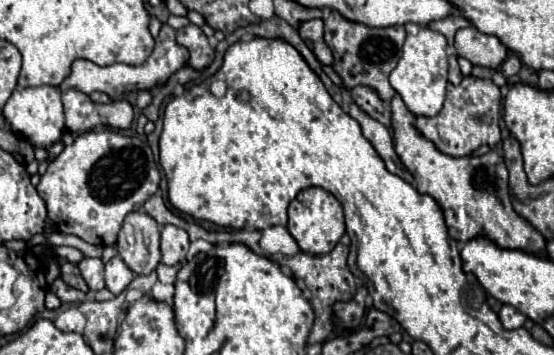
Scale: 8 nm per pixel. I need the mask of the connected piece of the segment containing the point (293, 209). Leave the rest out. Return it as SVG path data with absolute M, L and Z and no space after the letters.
M307 187L303 189L289 205L289 233L299 243L301 251L311 255L325 255L329 253L345 233L345 219L341 203L321 187Z

